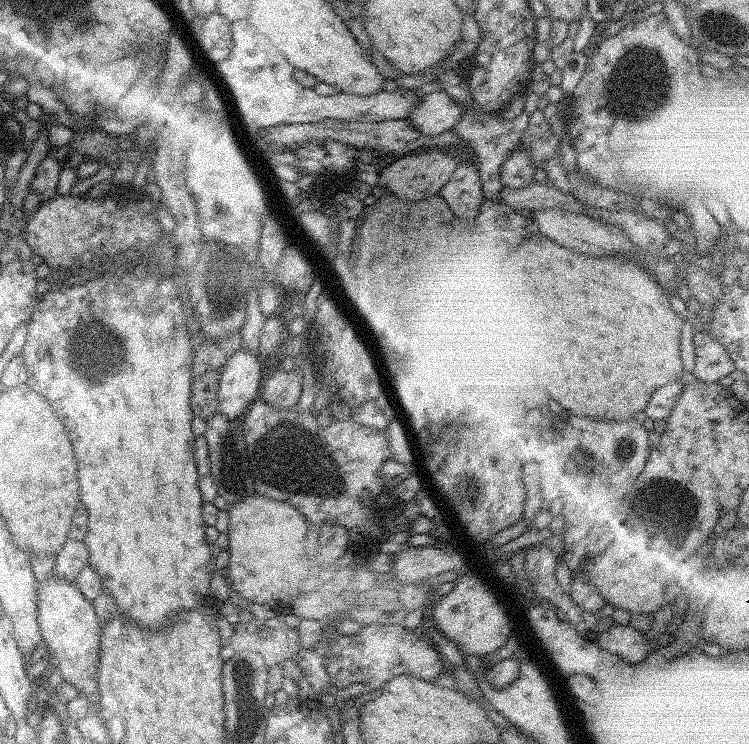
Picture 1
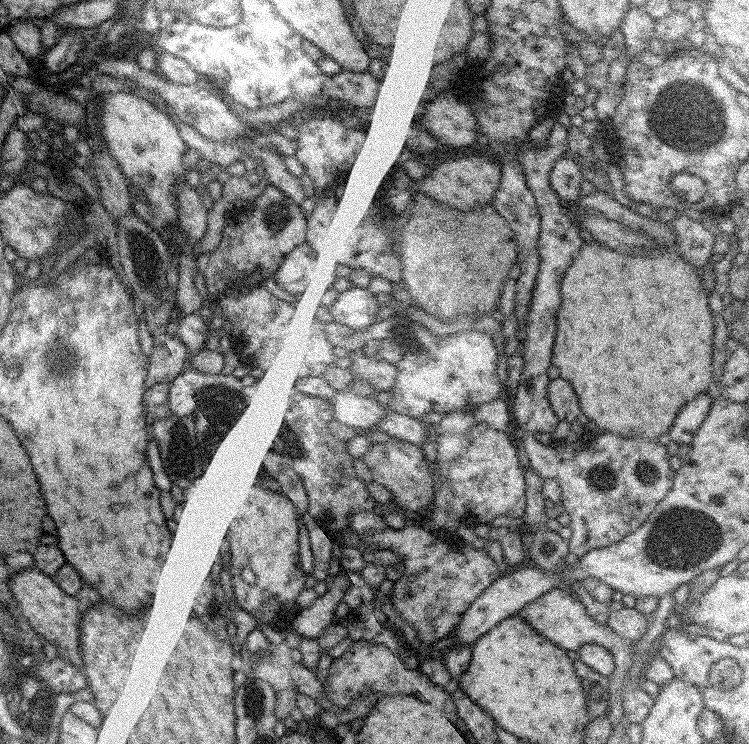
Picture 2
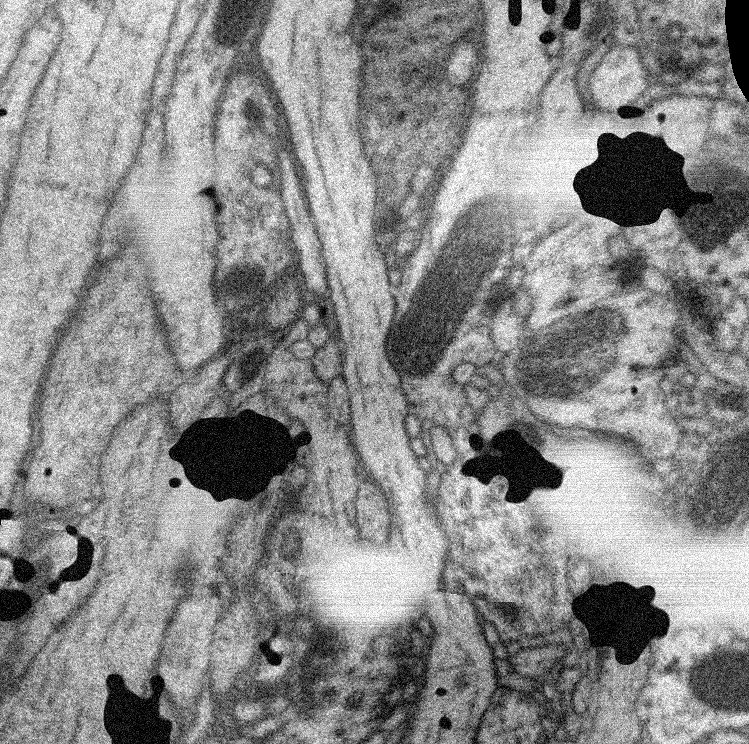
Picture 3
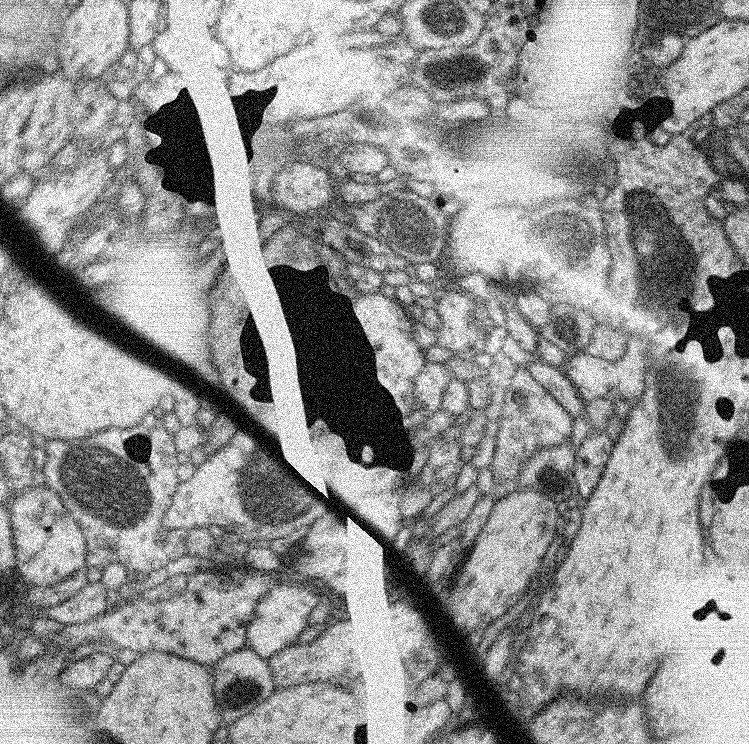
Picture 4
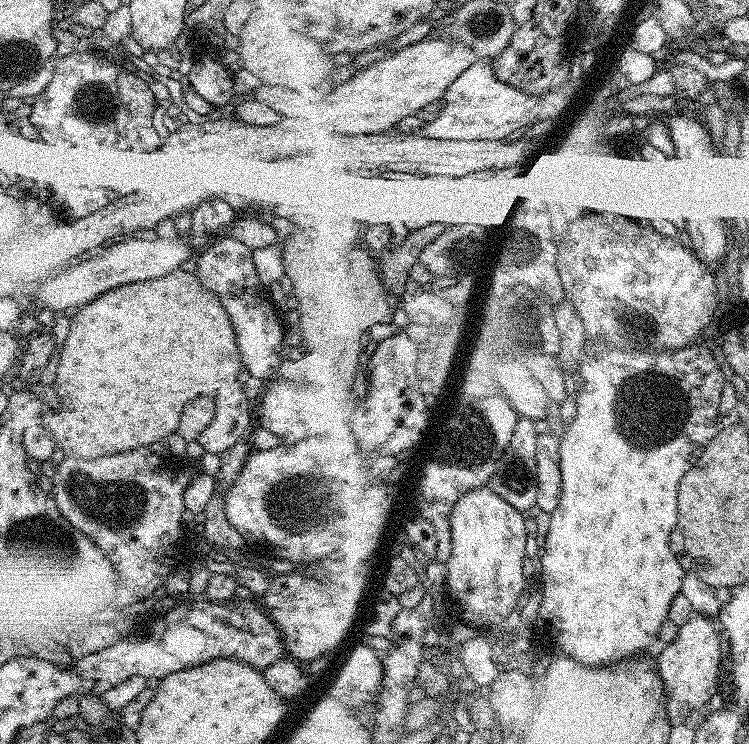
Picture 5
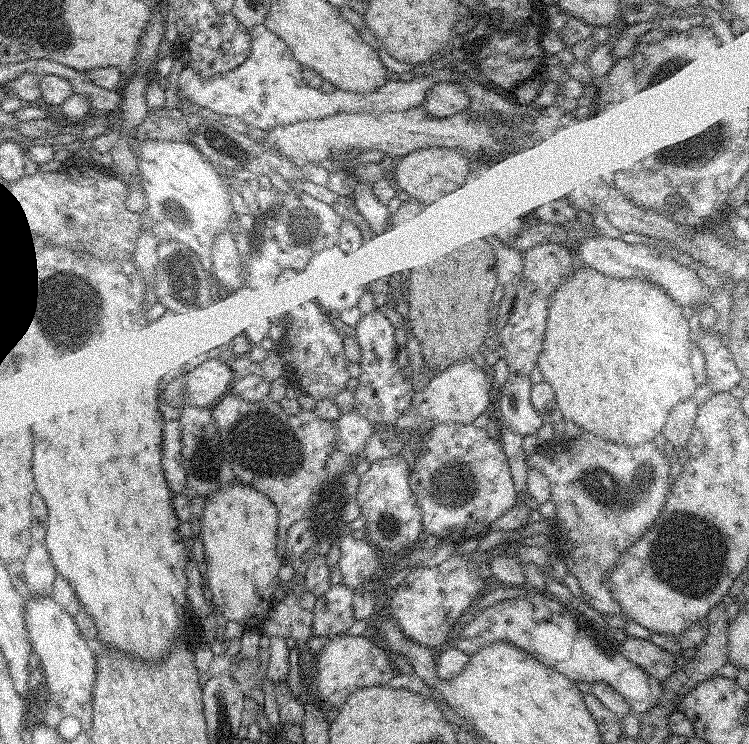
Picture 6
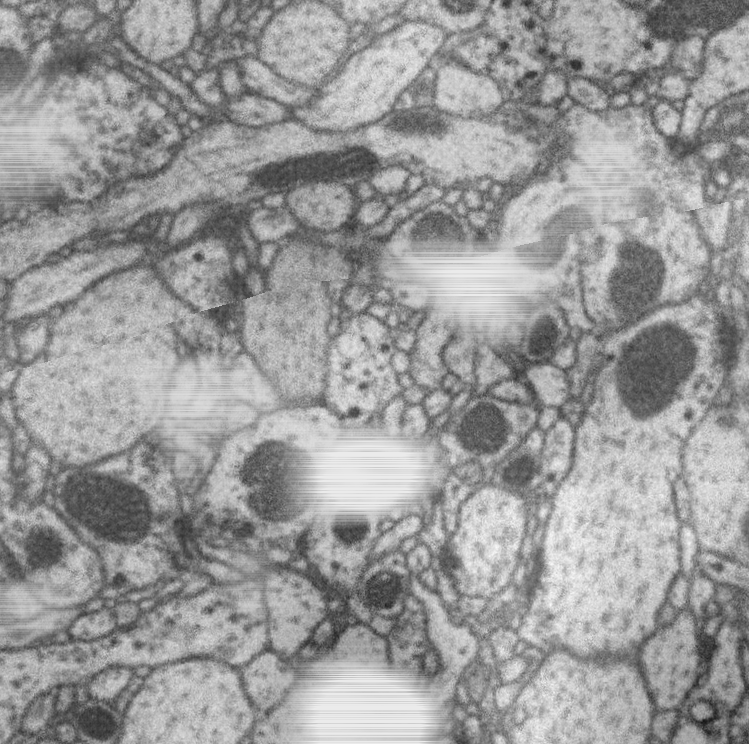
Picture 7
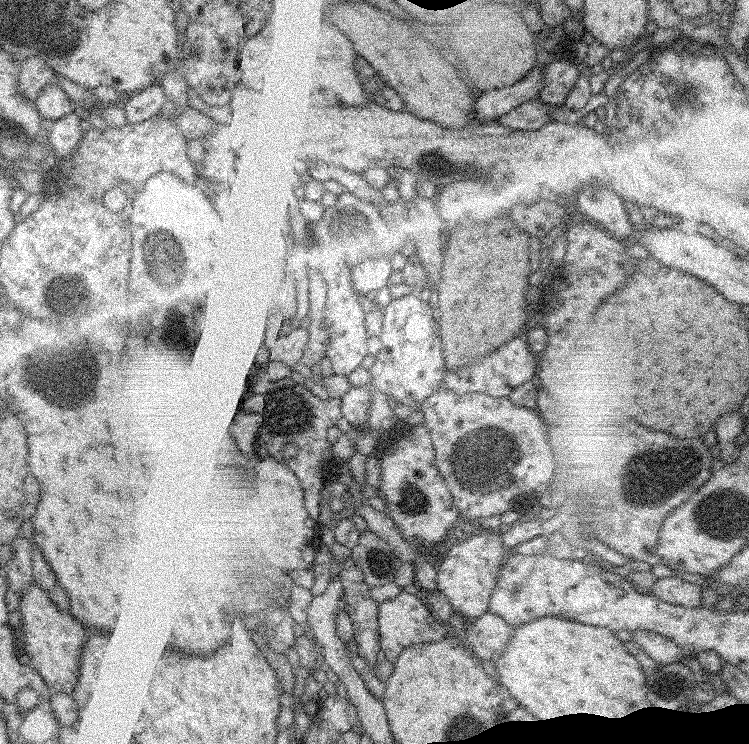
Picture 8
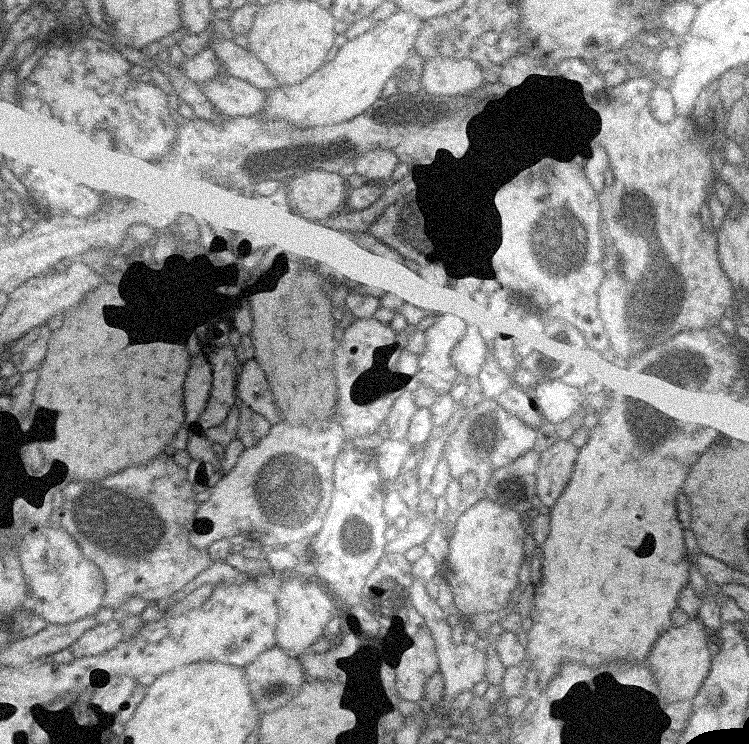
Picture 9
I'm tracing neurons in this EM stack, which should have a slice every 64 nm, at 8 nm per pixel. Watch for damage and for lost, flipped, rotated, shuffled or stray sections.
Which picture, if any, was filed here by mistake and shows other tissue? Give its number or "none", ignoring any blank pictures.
3

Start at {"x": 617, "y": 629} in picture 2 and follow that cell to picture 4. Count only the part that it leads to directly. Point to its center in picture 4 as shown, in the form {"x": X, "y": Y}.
{"x": 93, "y": 600}

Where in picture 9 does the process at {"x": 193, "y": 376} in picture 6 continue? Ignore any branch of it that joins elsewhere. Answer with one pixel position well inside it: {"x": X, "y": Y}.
{"x": 555, "y": 400}

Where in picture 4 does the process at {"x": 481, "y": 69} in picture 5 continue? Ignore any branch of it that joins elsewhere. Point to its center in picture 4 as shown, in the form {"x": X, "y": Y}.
{"x": 471, "y": 111}

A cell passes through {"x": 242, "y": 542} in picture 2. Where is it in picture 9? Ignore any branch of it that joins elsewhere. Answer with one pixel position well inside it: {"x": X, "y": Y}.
{"x": 482, "y": 560}

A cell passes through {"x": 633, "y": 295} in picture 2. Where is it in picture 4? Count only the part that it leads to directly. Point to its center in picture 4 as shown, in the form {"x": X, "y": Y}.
{"x": 77, "y": 350}

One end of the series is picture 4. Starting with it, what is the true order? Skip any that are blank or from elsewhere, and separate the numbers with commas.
4, 9, 7, 8, 5, 6, 1, 2

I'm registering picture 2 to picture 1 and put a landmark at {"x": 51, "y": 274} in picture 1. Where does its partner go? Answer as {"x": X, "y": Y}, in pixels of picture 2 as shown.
{"x": 27, "y": 275}

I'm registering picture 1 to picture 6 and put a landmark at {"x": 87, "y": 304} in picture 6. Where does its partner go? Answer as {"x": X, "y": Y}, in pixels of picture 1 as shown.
{"x": 120, "y": 356}

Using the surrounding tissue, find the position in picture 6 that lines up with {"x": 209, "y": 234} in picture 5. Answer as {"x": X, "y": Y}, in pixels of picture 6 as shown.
{"x": 566, "y": 237}

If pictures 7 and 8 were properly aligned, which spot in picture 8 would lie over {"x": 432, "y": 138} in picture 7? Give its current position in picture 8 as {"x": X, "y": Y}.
{"x": 358, "y": 129}

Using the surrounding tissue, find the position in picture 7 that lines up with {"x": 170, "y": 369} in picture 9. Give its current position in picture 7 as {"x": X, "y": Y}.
{"x": 152, "y": 362}

